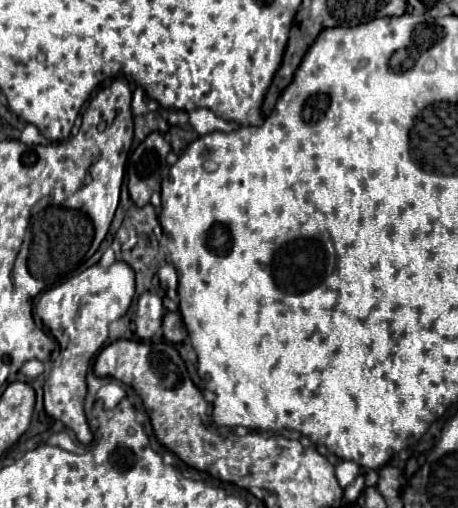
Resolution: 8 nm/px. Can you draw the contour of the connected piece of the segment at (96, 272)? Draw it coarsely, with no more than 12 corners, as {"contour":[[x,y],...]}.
{"contour":[[95,264],[35,306],[60,346],[44,409],[93,440],[89,362],[127,312],[135,274]]}

